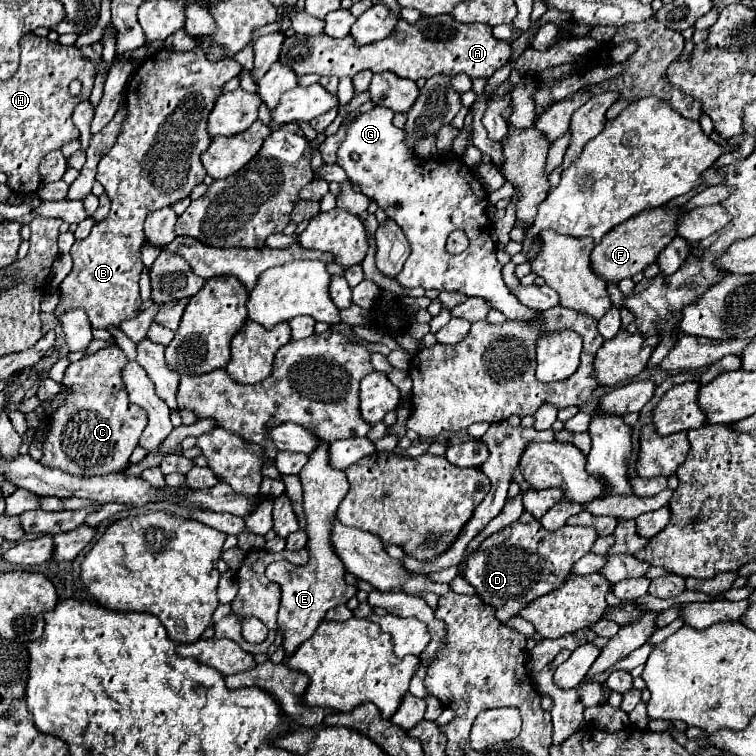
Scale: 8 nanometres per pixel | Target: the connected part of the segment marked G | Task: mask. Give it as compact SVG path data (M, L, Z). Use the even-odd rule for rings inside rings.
M375 106L373 110L359 114L349 126L347 126L347 136L341 142L337 150L337 164L347 172L347 178L351 184L359 186L359 190L377 202L377 206L387 214L387 218L395 220L397 226L405 232L409 244L411 244L411 254L397 276L397 280L407 286L407 288L425 288L425 290L447 290L447 292L461 292L465 296L475 296L483 298L485 302L491 304L491 308L499 310L507 320L515 322L539 322L543 316L537 310L531 310L517 302L517 298L511 294L507 284L501 278L501 264L495 258L495 244L489 238L489 228L491 222L485 214L487 208L487 194L477 180L475 172L459 158L447 156L443 160L421 160L409 150L405 144L405 132L401 128L393 126L393 112L381 106ZM357 152L359 160L351 160L349 154ZM449 230L463 230L469 238L469 246L461 254L449 254L445 250L445 240L449 236Z

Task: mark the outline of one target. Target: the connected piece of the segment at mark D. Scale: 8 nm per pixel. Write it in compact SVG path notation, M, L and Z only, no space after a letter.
M533 520L529 524L521 524L521 522L513 522L507 528L507 538L505 538L505 528L495 532L493 536L489 536L481 548L469 556L467 566L465 566L465 580L475 588L475 592L483 598L483 602L491 604L497 608L497 618L507 624L507 620L511 620L513 616L519 616L519 610L523 610L523 606L527 606L529 602L533 602L539 596L545 596L553 590L557 590L559 586L563 586L565 578L571 574L571 566L589 552L589 548L593 546L597 538L597 532L585 526L561 526L559 530L543 530L543 526Z

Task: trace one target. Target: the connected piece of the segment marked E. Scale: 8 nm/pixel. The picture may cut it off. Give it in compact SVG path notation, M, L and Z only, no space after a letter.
M319 442L317 450L309 458L307 466L301 470L299 478L303 484L303 508L307 516L307 550L309 550L309 564L297 566L286 560L276 561L269 564L267 578L277 582L281 586L281 608L277 618L277 628L283 636L283 648L285 654L293 654L305 640L309 640L315 632L315 628L321 624L327 610L345 604L357 590L353 586L347 586L343 576L343 562L339 556L335 556L331 548L331 524L337 514L337 506L349 492L349 482L345 472L335 470L329 466L329 444Z

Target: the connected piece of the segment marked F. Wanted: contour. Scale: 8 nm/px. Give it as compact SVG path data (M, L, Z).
M659 208L659 210L643 210L643 214L637 214L635 218L629 218L627 222L615 226L611 232L605 234L603 242L599 242L593 248L591 264L593 270L605 278L607 282L619 282L623 278L633 278L637 272L643 272L649 264L653 264L659 256L659 252L675 238L675 226L677 218L681 218L681 208Z

